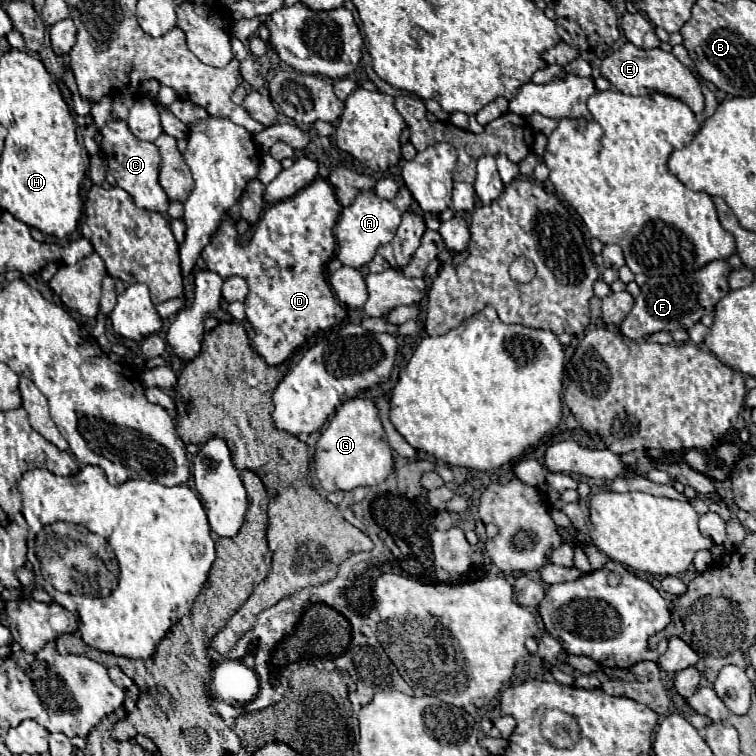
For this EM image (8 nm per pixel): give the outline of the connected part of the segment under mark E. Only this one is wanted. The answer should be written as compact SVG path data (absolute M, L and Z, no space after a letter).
M632 43L622 45L618 51L614 51L612 55L608 55L602 61L602 77L606 77L618 91L622 91L626 95L636 95L636 93L640 93L642 87L646 87L646 89L660 91L664 95L682 99L696 115L702 115L702 111L704 111L704 95L702 95L700 81L672 53L666 53L660 47L644 51L644 49L634 47Z

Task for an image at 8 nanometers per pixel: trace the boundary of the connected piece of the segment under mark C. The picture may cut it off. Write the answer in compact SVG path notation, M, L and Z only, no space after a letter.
M110 117L106 125L102 127L102 153L108 163L108 171L114 175L116 185L122 187L142 209L148 211L158 211L166 213L168 209L168 197L160 183L156 183L156 173L158 173L158 163L160 163L160 153L154 143L140 141L132 137L132 131L128 129L126 121Z

